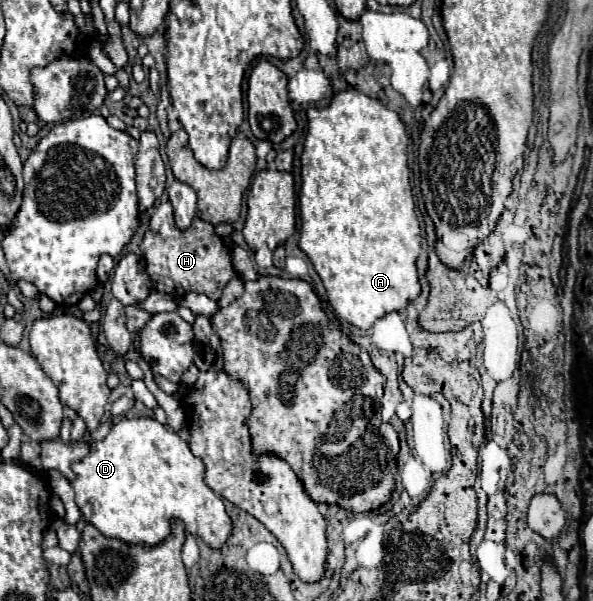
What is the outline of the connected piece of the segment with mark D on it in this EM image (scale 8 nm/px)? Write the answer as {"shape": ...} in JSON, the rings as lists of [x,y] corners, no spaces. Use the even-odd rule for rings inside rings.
{"shape":[[[151,417],[117,421],[105,439],[91,445],[91,451],[83,461],[73,463],[73,471],[77,477],[71,485],[75,489],[75,503],[79,505],[83,519],[93,523],[107,537],[117,537],[127,543],[157,545],[169,535],[171,519],[185,521],[185,533],[201,537],[211,549],[221,549],[231,535],[233,521],[225,511],[223,499],[215,495],[203,481],[203,461],[191,453],[189,445],[177,433],[169,431]]]}

